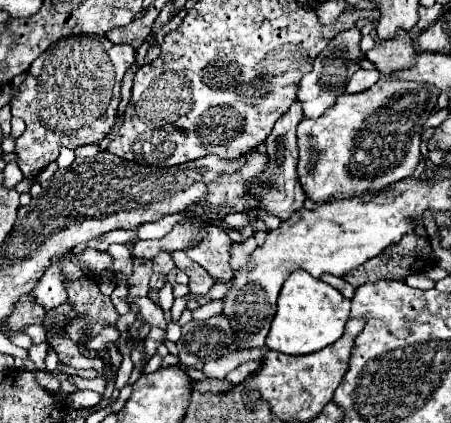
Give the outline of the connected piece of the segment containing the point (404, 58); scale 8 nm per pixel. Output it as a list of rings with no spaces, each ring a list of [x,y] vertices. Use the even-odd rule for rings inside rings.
[[[399,30],[399,34],[395,34],[395,38],[385,40],[383,44],[371,48],[371,52],[367,52],[367,58],[371,62],[375,62],[377,70],[383,74],[395,72],[395,70],[407,70],[407,66],[411,66],[411,62],[415,62],[415,42],[411,32],[407,30]]]

